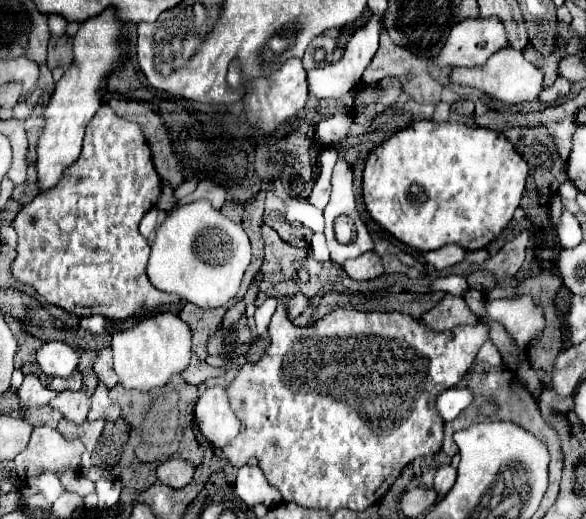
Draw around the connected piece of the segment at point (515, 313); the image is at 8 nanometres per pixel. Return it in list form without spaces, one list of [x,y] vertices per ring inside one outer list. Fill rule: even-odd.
[[[529,296],[485,302],[485,310],[485,318],[501,322],[521,348],[543,330],[541,308],[535,306]]]

